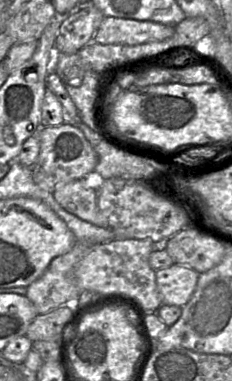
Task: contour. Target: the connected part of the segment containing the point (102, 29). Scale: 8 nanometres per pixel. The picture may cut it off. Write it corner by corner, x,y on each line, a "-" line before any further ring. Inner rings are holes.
105,17
94,35
94,40
102,45
121,44
135,46
166,40
172,37
174,33
174,25

